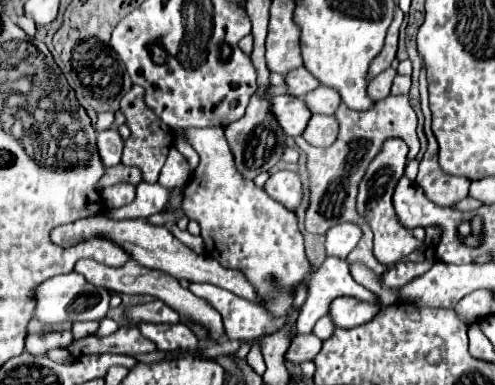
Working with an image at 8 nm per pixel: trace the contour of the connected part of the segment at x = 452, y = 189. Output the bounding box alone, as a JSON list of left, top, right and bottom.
[416,131,468,205]

